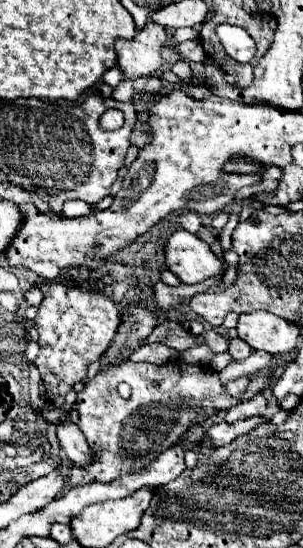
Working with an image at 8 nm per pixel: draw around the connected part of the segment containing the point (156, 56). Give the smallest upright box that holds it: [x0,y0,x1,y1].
[116,23,166,79]

